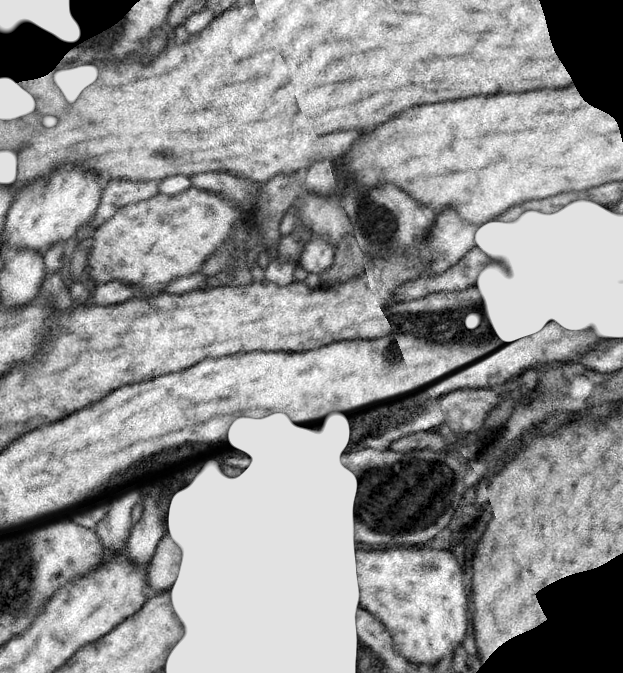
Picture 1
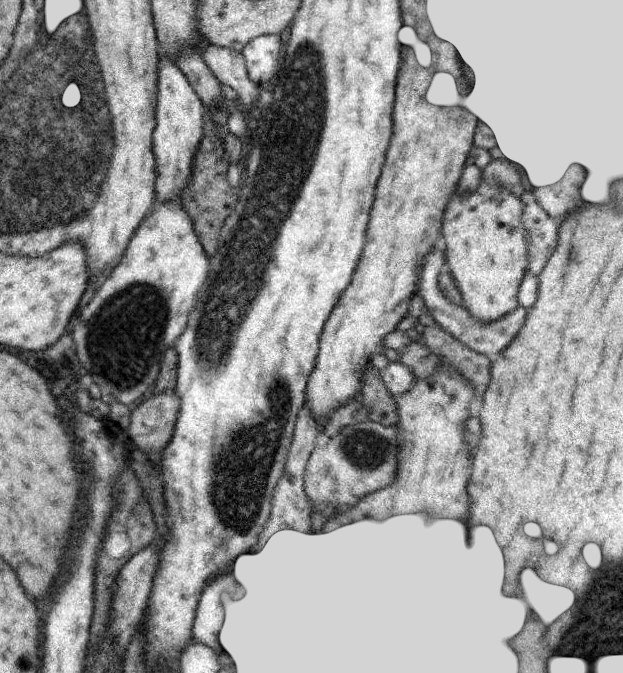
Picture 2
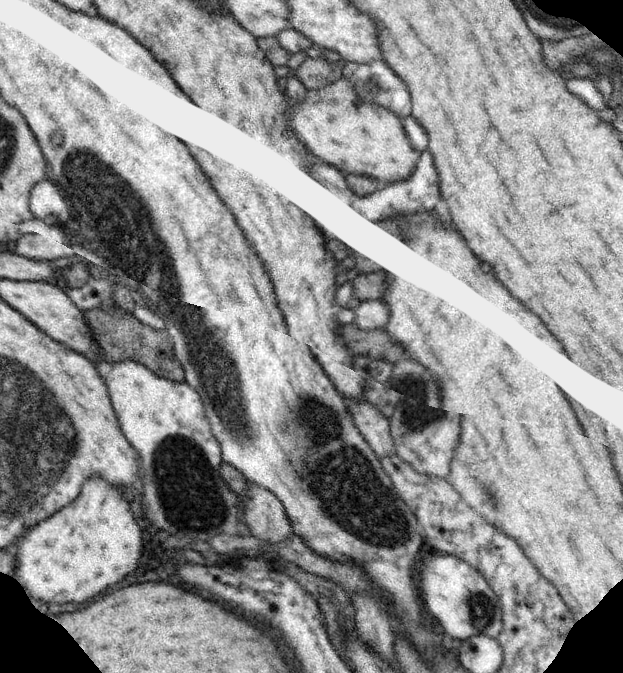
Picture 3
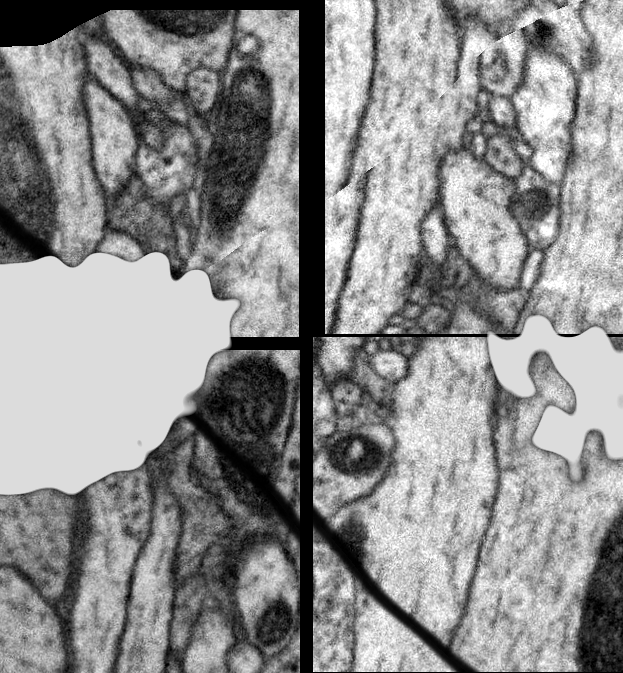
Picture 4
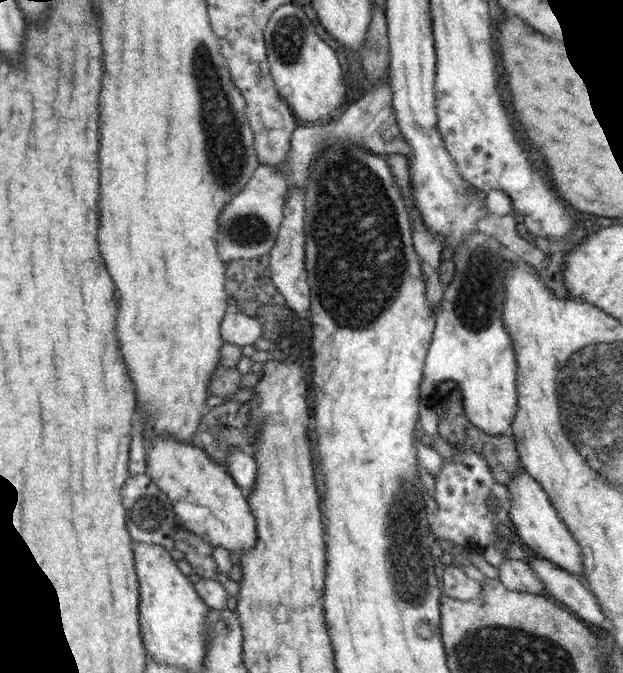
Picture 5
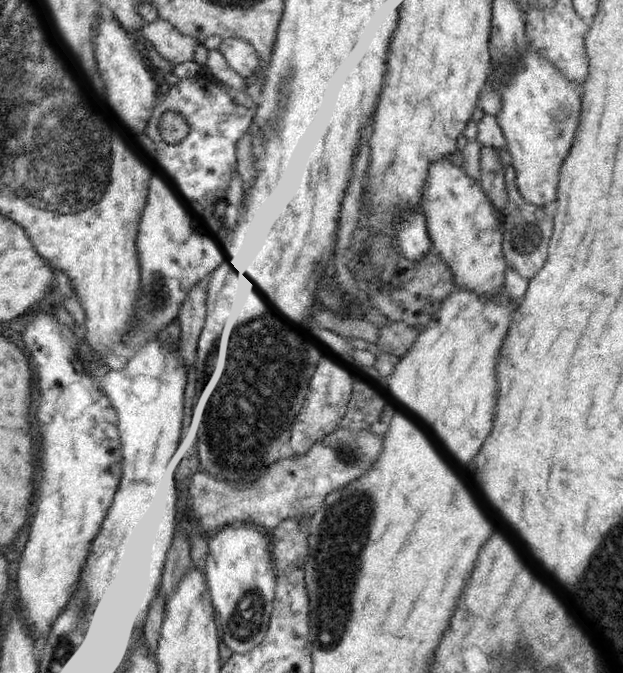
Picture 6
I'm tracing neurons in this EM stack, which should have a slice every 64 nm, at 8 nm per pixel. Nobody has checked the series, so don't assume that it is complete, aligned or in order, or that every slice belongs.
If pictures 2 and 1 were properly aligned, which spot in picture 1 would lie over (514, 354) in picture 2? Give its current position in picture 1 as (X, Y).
(238, 172)

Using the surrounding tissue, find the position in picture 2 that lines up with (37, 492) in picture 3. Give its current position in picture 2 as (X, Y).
(21, 224)

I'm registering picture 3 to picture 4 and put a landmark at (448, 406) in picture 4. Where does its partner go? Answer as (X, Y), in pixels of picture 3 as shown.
(437, 306)

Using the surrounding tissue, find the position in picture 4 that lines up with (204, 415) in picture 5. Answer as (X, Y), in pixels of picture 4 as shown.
(451, 287)

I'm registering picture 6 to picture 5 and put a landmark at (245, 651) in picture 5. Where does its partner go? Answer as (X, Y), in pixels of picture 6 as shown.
(485, 71)

